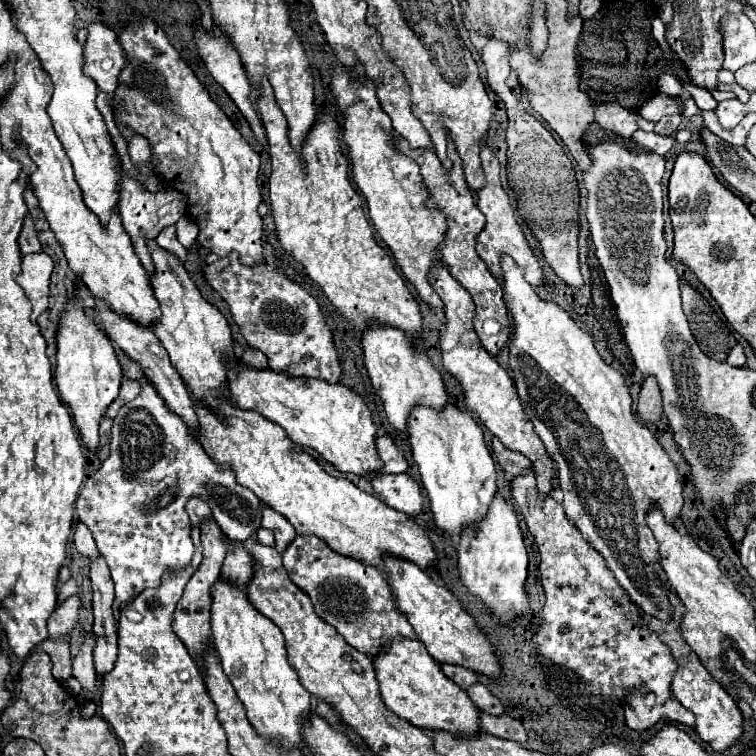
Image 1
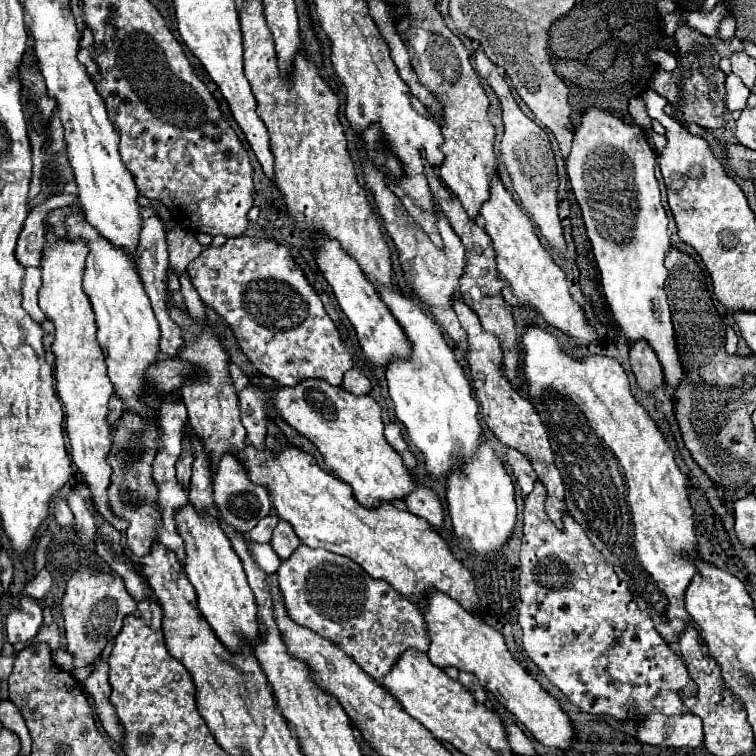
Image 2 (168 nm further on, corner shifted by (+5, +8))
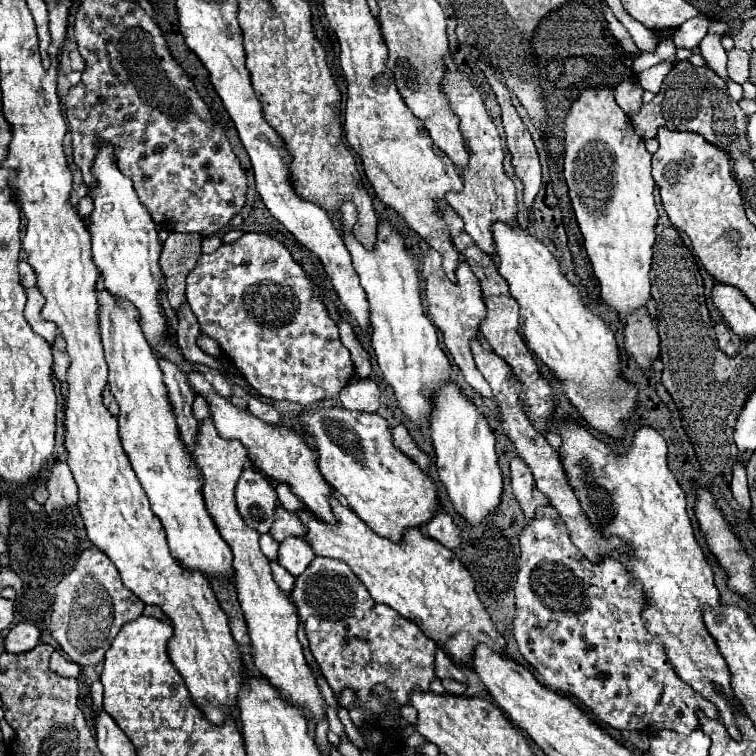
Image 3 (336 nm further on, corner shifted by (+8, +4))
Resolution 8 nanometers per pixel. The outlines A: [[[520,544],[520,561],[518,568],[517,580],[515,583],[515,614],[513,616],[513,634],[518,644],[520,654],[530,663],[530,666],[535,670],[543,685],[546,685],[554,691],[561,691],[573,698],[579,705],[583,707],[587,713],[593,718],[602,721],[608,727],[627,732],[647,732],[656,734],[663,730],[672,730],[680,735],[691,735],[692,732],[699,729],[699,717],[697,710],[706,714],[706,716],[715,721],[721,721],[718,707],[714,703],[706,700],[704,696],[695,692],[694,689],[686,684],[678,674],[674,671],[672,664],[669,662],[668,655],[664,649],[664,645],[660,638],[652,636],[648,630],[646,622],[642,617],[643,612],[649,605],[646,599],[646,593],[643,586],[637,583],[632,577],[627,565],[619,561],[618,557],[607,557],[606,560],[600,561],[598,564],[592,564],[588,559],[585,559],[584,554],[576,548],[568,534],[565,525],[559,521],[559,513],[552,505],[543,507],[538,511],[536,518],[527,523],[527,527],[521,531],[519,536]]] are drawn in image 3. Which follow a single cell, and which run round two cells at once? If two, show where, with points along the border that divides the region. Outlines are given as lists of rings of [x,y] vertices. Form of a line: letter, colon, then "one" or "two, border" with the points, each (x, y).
A: one

